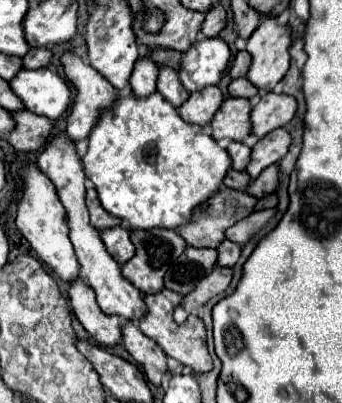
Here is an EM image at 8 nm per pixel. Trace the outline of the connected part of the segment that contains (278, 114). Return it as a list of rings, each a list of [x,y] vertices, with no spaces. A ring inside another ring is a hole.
[[[267,93],[251,111],[251,133],[255,137],[265,137],[267,133],[287,125],[297,111],[297,101],[289,95]]]

